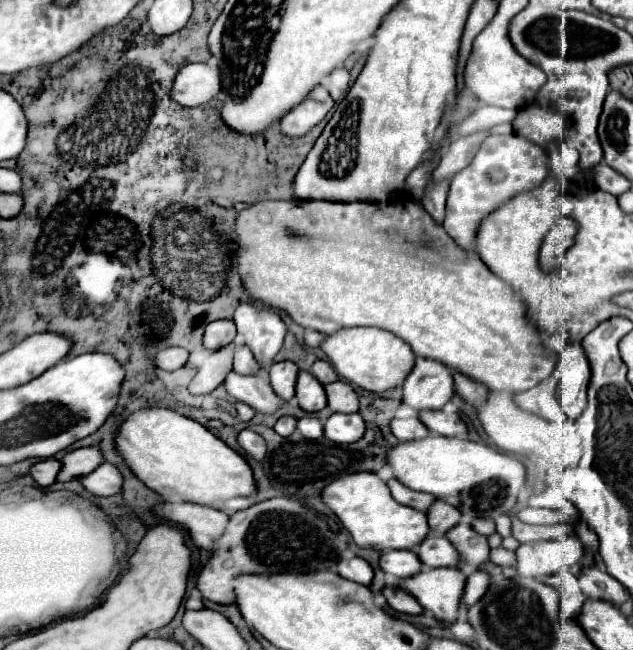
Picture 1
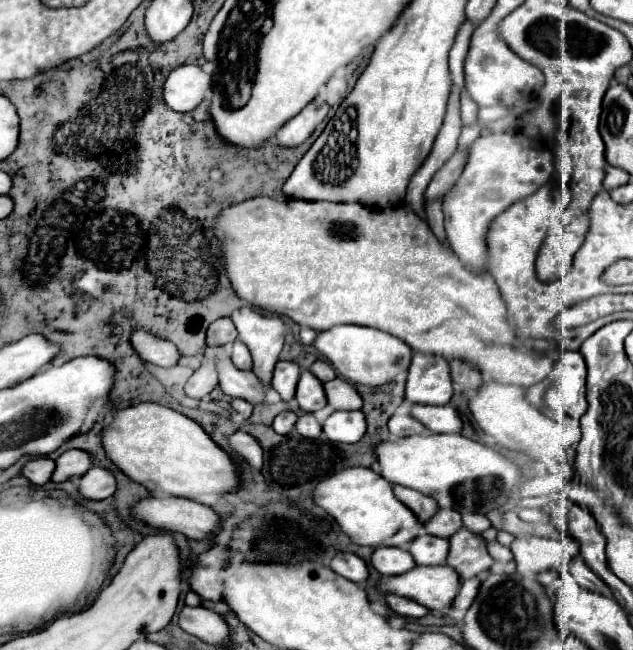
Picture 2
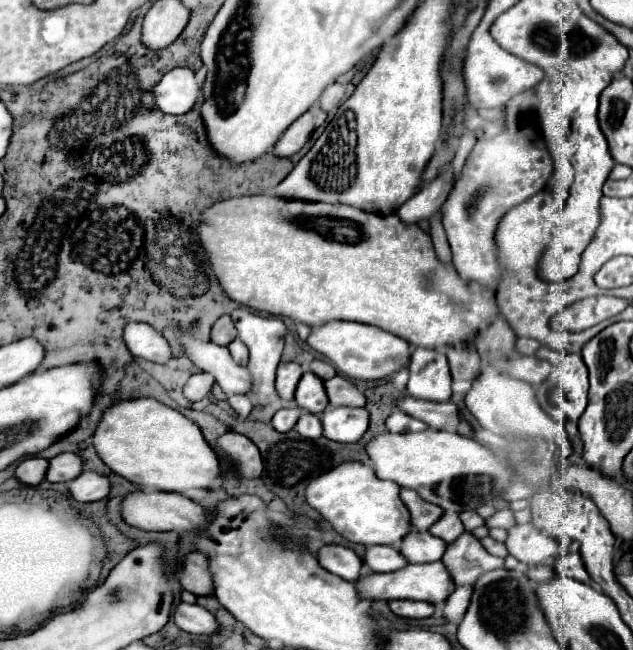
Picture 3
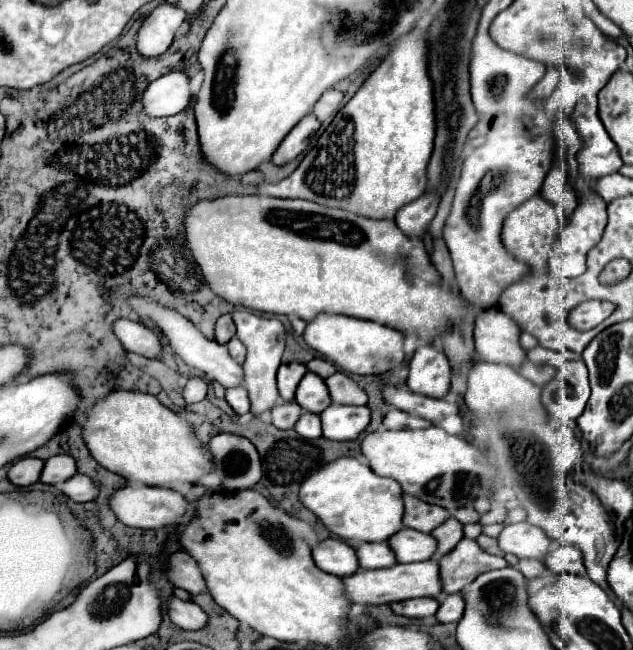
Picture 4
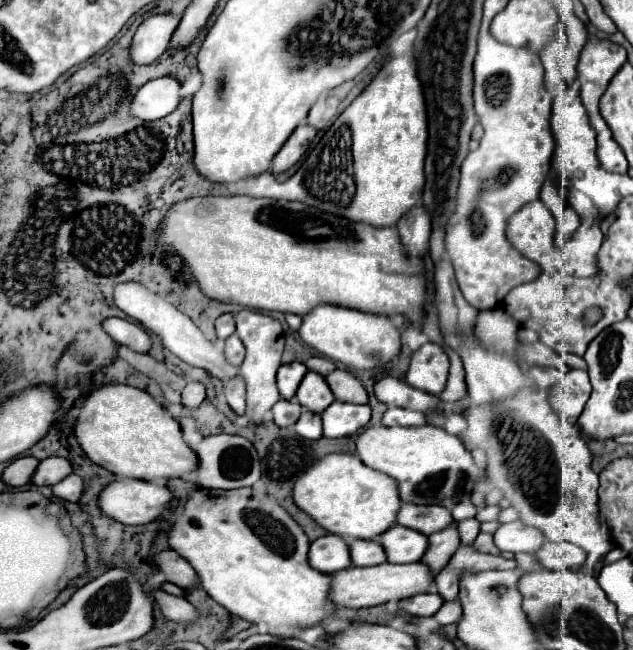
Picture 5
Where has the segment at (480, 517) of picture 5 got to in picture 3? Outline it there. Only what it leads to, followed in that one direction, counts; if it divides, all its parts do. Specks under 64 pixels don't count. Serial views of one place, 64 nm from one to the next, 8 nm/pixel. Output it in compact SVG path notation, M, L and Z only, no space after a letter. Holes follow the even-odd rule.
M500 508L496 510L490 518L486 518L486 526L488 528L512 528L514 526L514 516L510 508Z

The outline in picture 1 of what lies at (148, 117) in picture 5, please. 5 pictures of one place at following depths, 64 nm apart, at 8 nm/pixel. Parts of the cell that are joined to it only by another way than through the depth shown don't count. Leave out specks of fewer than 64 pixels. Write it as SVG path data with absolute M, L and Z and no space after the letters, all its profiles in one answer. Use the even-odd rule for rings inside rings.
M186 64L174 78L172 100L184 108L200 106L220 94L220 72L208 64Z

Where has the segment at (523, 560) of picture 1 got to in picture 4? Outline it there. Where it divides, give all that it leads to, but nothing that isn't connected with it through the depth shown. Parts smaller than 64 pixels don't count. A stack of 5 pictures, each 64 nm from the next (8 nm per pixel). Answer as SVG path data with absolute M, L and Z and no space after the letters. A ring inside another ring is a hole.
M528 522L506 524L498 536L498 546L504 552L512 552L518 558L538 558L542 560L550 550L552 540L536 526Z

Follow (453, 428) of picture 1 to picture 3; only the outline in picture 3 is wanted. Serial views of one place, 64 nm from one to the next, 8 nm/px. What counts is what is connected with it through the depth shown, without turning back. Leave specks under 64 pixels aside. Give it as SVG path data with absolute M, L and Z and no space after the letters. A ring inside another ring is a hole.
M404 394L402 398L396 400L396 406L404 410L406 414L426 422L434 430L446 428L446 424L458 420L458 408L454 402L444 402L444 404L432 404L428 400L412 400L412 396Z

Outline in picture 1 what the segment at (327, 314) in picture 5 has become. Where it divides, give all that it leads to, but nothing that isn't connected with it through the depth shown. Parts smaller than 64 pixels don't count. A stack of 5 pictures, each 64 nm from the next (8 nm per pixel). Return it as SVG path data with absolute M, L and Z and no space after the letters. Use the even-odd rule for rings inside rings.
M342 328L340 332L328 334L320 348L344 380L370 392L396 388L398 382L412 372L416 360L412 348L404 340L380 328Z

